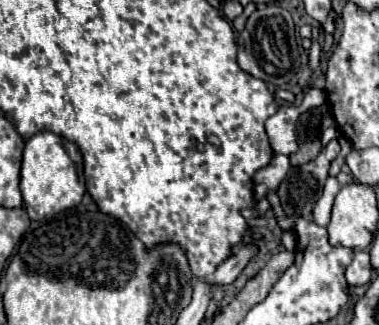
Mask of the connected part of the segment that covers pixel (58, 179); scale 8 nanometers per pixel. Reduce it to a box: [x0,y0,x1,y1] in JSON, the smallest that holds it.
[20,133,84,221]

